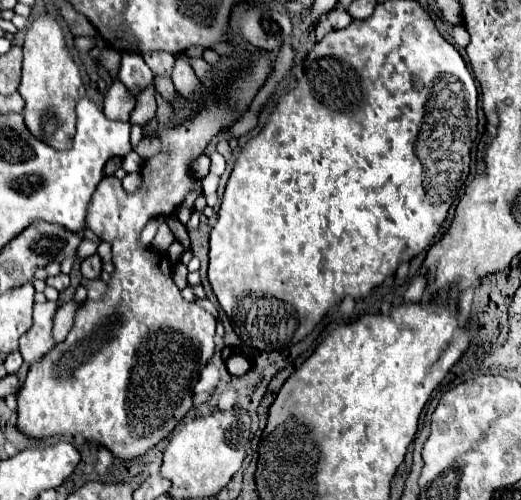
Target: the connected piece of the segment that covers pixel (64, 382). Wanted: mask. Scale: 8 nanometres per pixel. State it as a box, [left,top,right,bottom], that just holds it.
[16,57,270,461]

